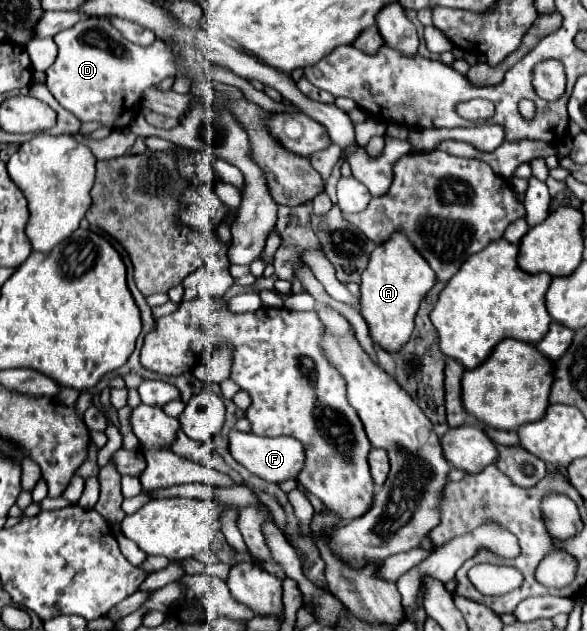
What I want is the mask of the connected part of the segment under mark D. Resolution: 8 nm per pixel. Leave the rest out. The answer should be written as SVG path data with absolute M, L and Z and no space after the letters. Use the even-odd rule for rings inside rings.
M87 18L81 20L81 24L75 24L55 36L55 44L59 48L59 56L51 68L47 68L47 88L55 96L55 100L69 112L73 112L81 122L101 122L103 126L111 130L127 128L133 118L139 112L139 96L159 84L165 78L175 78L179 74L179 64L175 60L175 54L163 40L155 40L153 46L135 46L129 40L123 38L123 34L113 28L113 24L107 18Z

